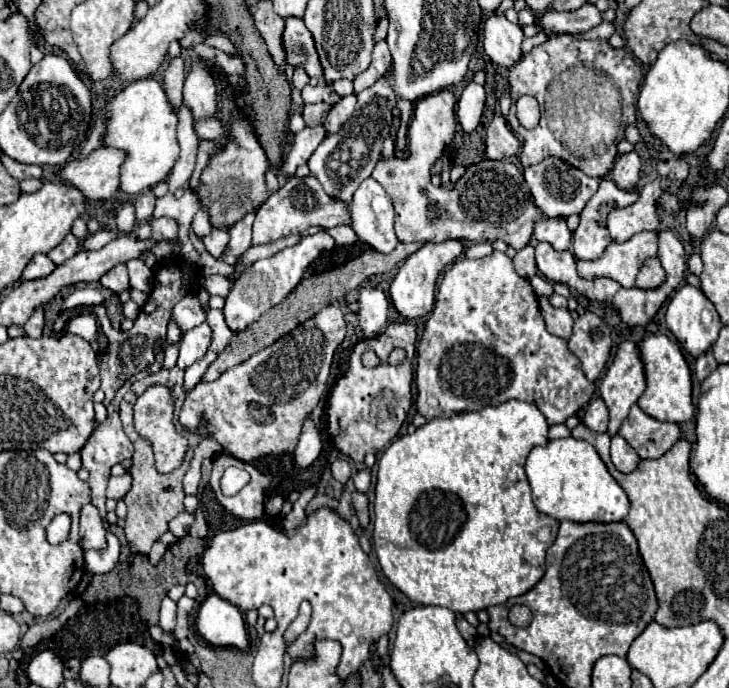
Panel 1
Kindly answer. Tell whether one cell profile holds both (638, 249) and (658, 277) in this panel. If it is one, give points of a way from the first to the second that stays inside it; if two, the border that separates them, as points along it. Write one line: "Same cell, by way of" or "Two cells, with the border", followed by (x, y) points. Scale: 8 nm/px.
Two cells, with the border (634, 287), (636, 276), (638, 275), (640, 268), (644, 265), (644, 262), (647, 261), (648, 258), (656, 257)

